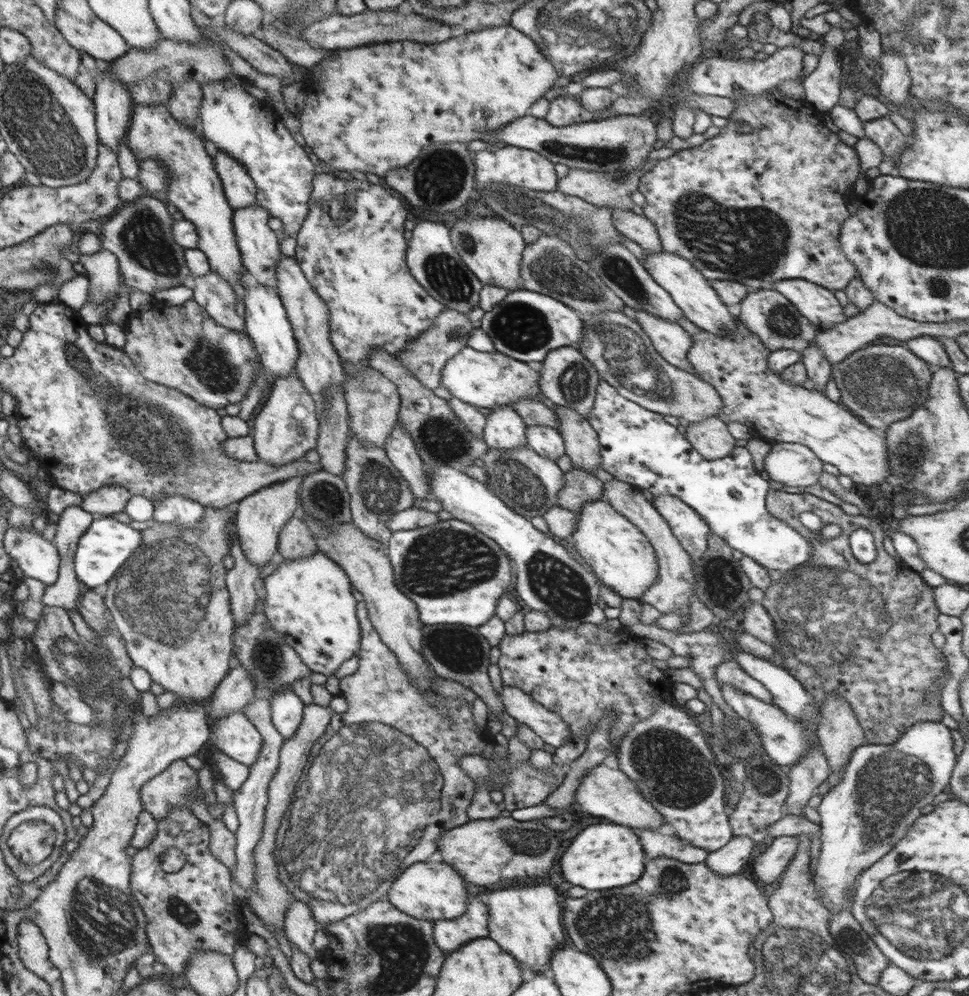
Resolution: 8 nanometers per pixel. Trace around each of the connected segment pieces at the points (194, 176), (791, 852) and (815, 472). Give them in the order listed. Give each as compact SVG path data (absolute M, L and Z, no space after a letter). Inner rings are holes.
M138 104L134 108L133 116L130 116L130 128L126 133L125 143L134 153L136 159L144 160L154 157L154 159L158 159L166 165L166 169L168 169L168 186L166 186L168 200L174 204L177 210L182 212L184 219L192 222L191 224L198 234L198 248L206 254L211 270L222 274L224 279L239 293L243 290L244 276L249 277L249 275L246 274L247 269L243 265L242 251L235 236L234 208L230 205L226 196L217 168L214 168L210 156L204 150L204 144L202 144L200 136L194 132L194 129L196 127L184 126L184 122L179 122L168 110L167 105L144 106L144 104Z
M780 836L767 843L764 852L749 862L747 873L752 876L759 885L772 884L782 876L792 861L798 849L798 838L792 836Z
M774 444L765 458L765 471L770 479L786 486L816 486L824 473L824 462L802 444Z

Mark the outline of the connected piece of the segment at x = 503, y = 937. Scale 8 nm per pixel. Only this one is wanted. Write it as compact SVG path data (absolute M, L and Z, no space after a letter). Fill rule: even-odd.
M542 881L519 884L518 887L492 890L483 893L488 904L489 938L502 950L520 962L523 972L550 976L550 962L554 952L565 943L562 932L562 903L550 885Z

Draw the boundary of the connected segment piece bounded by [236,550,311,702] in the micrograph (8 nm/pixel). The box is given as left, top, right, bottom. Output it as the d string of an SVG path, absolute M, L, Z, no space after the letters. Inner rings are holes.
M276 551L272 555L272 560L266 566L262 566L259 570L259 581L257 584L258 601L256 601L255 616L252 616L248 624L236 629L236 656L238 663L252 678L254 682L254 690L256 692L264 692L268 690L268 701L272 696L276 696L278 692L291 688L294 682L300 678L306 678L311 674L311 670L302 662L300 655L292 648L276 629L272 629L266 613L264 613L264 598L266 591L262 588L262 583L270 575L273 574L283 564L283 556Z

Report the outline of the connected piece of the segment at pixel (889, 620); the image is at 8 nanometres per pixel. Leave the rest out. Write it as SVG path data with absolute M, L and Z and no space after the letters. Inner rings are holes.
M771 489L765 499L765 506L770 514L784 521L787 525L792 526L798 533L804 535L804 537L812 543L812 549L814 549L811 562L800 566L799 569L792 570L791 573L784 573L780 581L772 583L770 587L764 590L765 594L761 603L765 606L768 614L775 619L776 637L778 637L780 641L778 651L780 652L780 662L784 662L783 668L804 686L804 690L808 691L808 693L814 697L814 701L816 701L816 705L818 705L819 708L819 715L821 713L821 708L824 707L824 699L828 698L828 695L840 694L844 697L844 700L848 701L848 705L853 708L853 712L858 718L858 723L860 723L860 727L862 727L862 731L864 731L865 742L867 742L867 744L880 743L881 745L892 744L900 737L901 733L904 733L904 731L908 730L910 726L916 724L918 721L941 722L943 718L941 703L932 705L932 701L926 699L926 692L932 690L936 678L942 676L942 672L944 672L944 668L946 668L947 660L942 649L937 648L932 643L931 639L932 633L938 628L937 617L941 615L938 606L936 606L936 602L934 602L934 588L928 586L920 577L919 573L915 571L911 572L903 563L896 562L897 560L894 560L894 558L888 555L886 550L884 550L883 544L885 537L884 528L880 530L880 524L878 524L876 520L868 520L868 518L862 515L851 516L845 514L838 506L809 493L788 494L788 492ZM803 512L812 512L818 515L820 522L822 522L821 528L828 526L828 524L840 526L840 530L842 530L840 531L840 537L825 539L822 534L819 534L819 531L817 532L804 527L799 518L800 514ZM858 528L867 528L873 534L877 555L871 564L860 563L850 550L848 538L850 538L850 534L852 534L854 530L858 530Z

